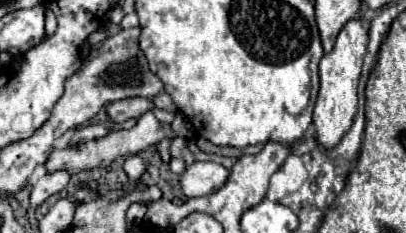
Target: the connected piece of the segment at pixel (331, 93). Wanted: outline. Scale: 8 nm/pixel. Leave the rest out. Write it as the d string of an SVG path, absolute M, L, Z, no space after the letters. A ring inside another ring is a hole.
M351 19L339 31L333 51L323 55L319 63L321 89L313 111L313 123L321 147L335 147L353 123L353 117L357 113L357 83L361 75L363 57L367 53L367 43L369 43L369 29L365 27L363 19Z

